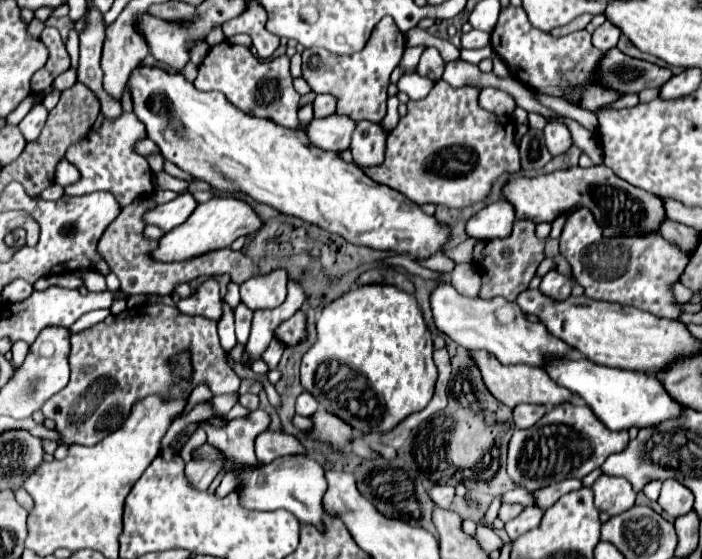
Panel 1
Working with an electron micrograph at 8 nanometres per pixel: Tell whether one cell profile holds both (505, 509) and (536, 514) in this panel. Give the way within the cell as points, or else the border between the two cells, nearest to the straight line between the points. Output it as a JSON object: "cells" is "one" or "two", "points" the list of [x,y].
{"cells":"two","points":[[505,525],[508,522],[511,522],[514,518],[516,518],[516,516],[520,514],[520,512],[523,510],[523,507]]}

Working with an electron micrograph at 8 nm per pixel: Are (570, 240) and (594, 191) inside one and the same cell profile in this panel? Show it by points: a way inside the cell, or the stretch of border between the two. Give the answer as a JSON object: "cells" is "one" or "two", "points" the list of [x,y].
{"cells":"two","points":[[566,216],[578,208],[590,210],[596,219],[597,225],[600,226],[604,238],[658,235]]}

